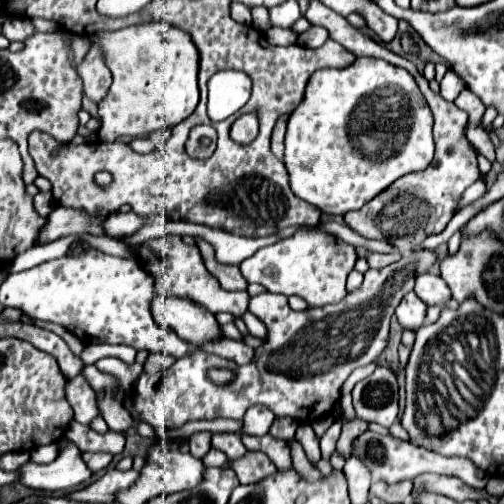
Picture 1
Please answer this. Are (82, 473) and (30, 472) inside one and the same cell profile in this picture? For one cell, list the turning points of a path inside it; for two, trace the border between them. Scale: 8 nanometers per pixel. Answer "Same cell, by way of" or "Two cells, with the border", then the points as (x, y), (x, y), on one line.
Same cell, by way of (56, 477)

